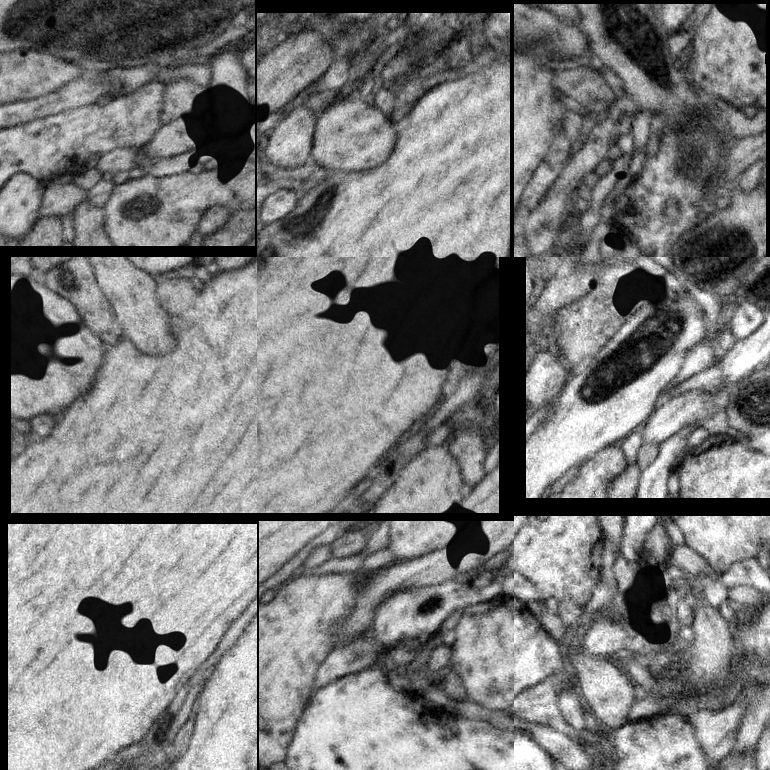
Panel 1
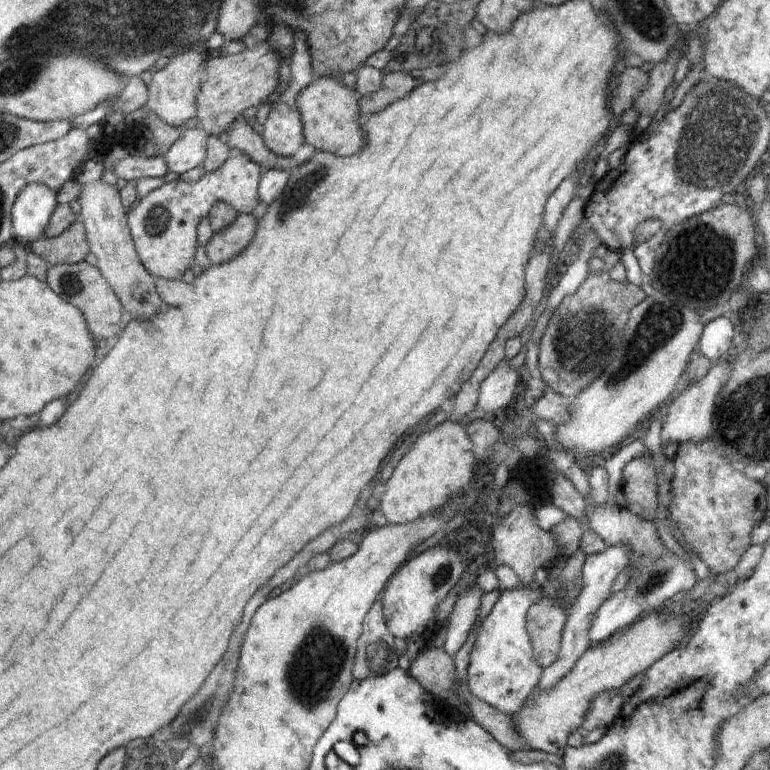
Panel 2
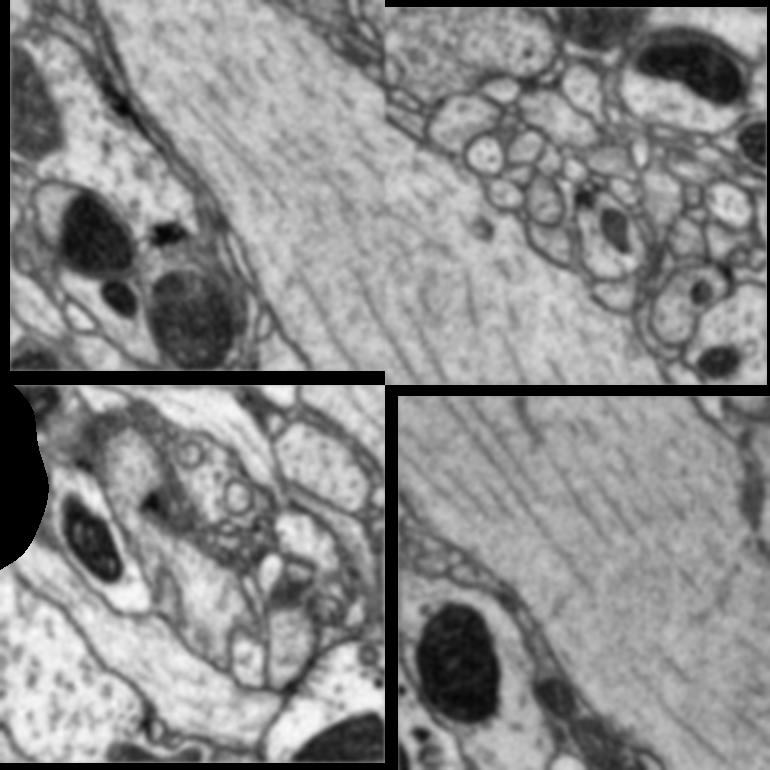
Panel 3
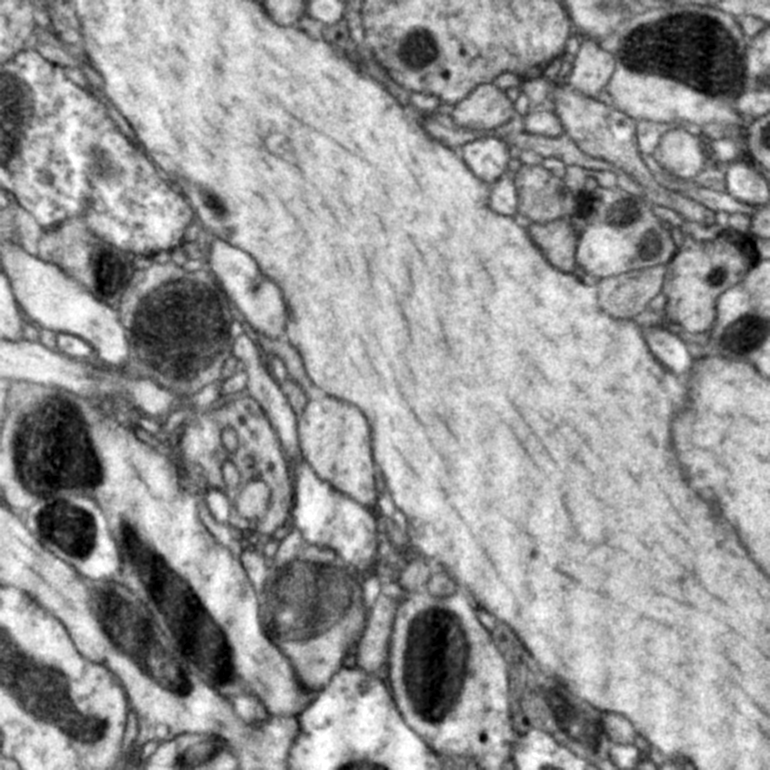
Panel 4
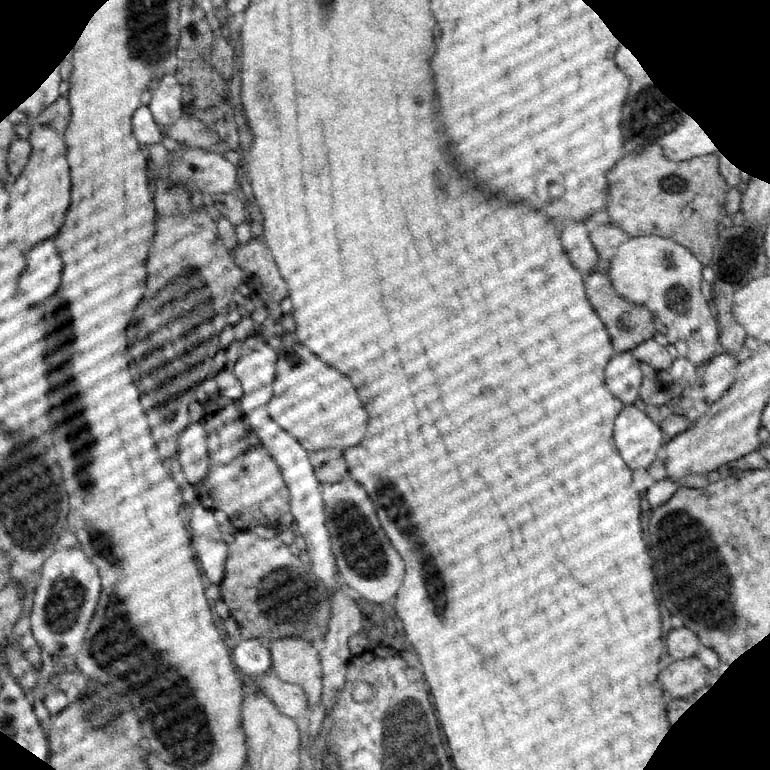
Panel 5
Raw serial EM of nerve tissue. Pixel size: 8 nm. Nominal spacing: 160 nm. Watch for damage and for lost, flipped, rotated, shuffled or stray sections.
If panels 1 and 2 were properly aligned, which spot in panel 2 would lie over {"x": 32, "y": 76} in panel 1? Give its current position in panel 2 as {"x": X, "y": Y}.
{"x": 40, "y": 93}

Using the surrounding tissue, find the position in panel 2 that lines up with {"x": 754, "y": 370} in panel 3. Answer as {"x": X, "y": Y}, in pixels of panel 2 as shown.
{"x": 14, "y": 358}

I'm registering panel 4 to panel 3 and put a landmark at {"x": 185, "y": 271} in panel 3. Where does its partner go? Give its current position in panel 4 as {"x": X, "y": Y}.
{"x": 179, "y": 280}

